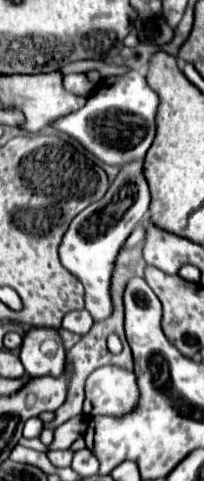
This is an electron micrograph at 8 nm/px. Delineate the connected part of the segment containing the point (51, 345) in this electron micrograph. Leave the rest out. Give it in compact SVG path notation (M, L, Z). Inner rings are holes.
M33 328L23 338L19 354L29 376L53 376L59 378L65 366L65 348L57 330Z

